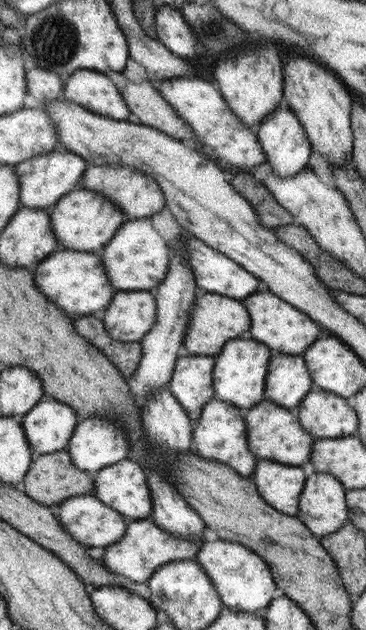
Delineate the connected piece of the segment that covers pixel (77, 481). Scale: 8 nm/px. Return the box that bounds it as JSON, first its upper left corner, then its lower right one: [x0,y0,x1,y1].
[23,450,95,506]

